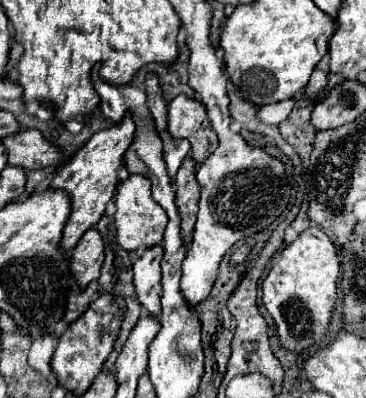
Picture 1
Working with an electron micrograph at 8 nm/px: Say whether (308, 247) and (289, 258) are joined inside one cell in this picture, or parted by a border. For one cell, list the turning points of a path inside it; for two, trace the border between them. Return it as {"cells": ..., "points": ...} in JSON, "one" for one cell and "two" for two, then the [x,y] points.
{"cells":"one","points":[[290,257]]}

